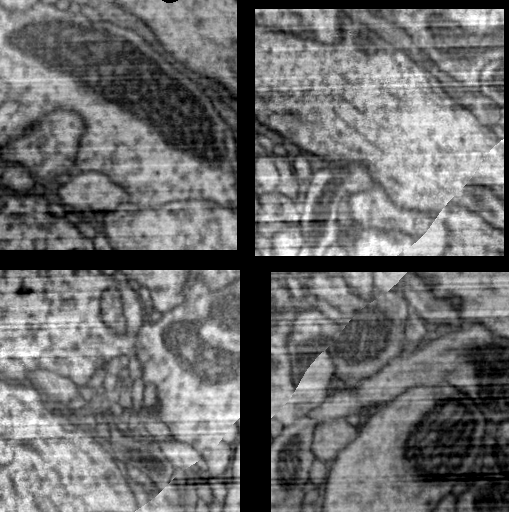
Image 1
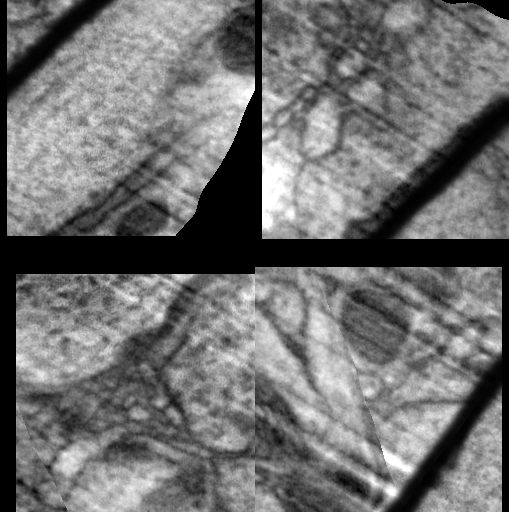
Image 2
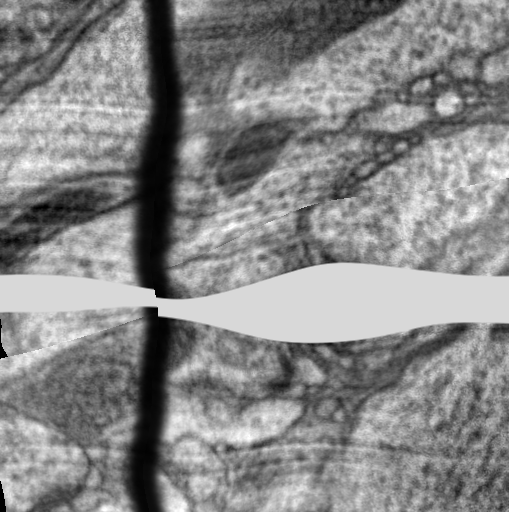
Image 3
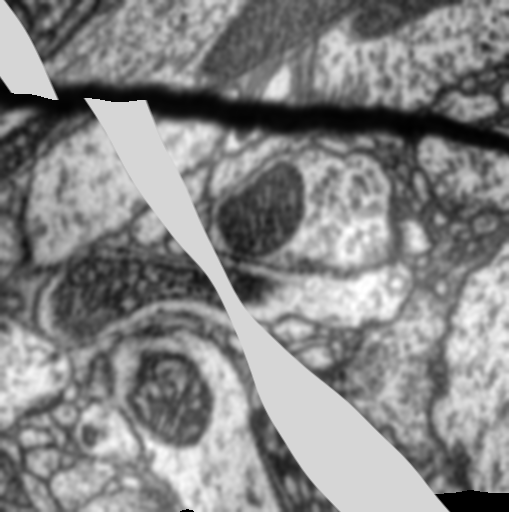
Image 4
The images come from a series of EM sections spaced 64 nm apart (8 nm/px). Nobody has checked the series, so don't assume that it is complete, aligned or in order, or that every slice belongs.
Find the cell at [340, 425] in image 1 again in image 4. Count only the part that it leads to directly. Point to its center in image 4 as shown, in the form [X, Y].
[295, 329]

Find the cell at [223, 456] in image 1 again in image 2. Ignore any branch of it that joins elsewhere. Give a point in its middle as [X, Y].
[52, 495]

